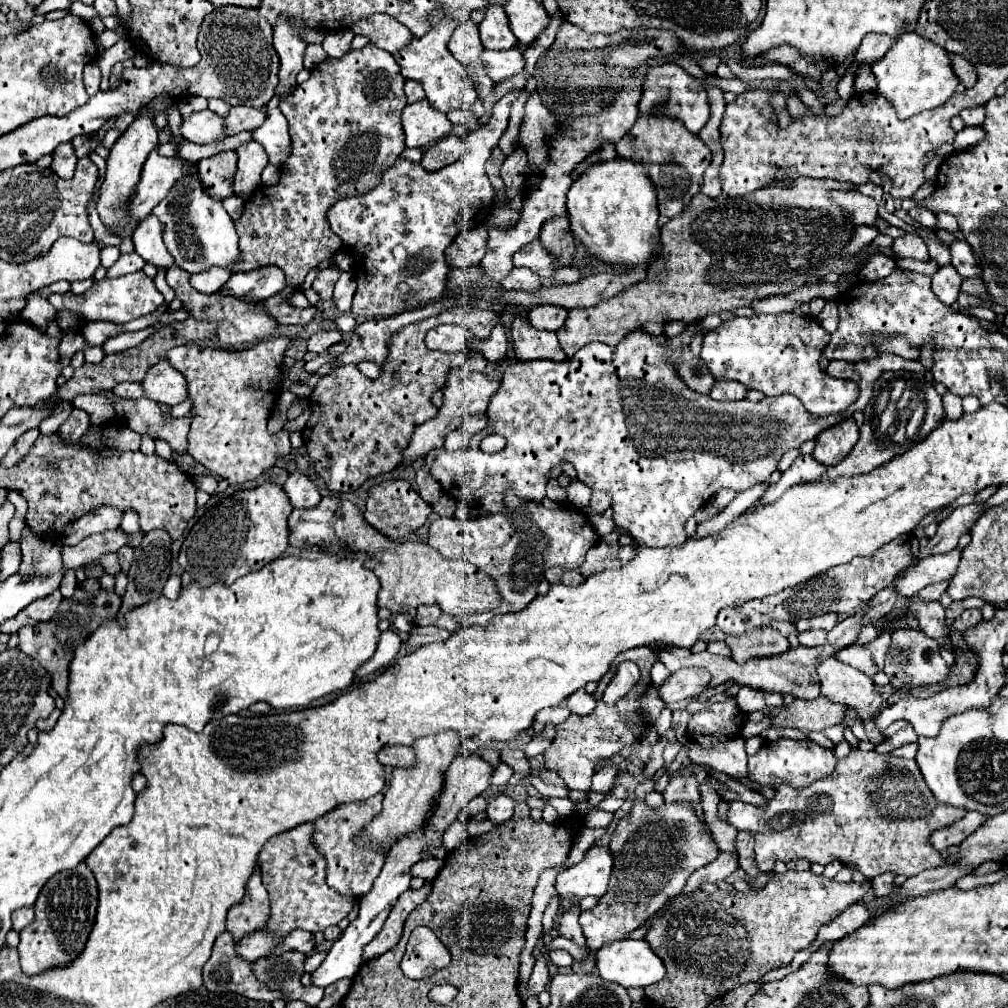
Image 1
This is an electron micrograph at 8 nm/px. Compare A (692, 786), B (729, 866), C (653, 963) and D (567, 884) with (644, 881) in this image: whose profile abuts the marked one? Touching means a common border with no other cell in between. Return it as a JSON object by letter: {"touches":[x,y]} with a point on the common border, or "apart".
{"A":{"touches":[683,801]},"B":{"touches":[695,870]},"C":{"touches":[612,943]},"D":{"touches":[611,871]}}

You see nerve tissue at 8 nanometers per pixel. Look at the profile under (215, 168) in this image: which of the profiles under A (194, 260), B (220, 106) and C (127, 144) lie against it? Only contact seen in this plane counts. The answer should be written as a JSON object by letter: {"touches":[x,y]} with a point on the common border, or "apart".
{"A":{"touches":[203,186]},"B":"apart","C":"apart"}

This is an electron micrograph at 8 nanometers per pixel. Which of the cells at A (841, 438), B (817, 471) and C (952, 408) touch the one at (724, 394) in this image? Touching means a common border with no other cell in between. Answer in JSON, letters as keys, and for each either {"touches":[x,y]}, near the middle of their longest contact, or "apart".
{"A":"apart","B":"apart","C":"apart"}

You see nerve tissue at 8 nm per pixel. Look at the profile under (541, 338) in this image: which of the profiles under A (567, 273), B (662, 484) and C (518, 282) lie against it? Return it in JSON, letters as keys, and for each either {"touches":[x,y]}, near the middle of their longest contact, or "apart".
{"A":"apart","B":{"touches":[542,359]},"C":"apart"}

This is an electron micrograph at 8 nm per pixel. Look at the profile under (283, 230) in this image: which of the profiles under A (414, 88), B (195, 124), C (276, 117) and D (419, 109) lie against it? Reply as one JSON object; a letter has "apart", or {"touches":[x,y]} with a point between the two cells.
{"A":{"touches":[404,92]},"B":"apart","C":{"touches":[288,130]},"D":{"touches":[402,127]}}

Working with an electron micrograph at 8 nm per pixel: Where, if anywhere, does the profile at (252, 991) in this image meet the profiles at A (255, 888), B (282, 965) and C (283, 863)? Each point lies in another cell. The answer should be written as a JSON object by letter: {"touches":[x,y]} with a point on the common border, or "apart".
{"A":{"touches":[230,935]},"B":{"touches":[263,982]},"C":{"touches":[238,955]}}

